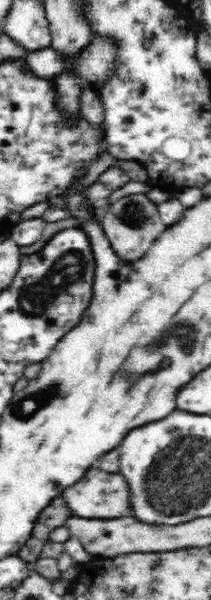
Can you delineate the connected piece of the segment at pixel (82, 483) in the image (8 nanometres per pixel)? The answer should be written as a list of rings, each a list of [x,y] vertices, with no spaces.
[[[94,467],[86,472],[83,479],[65,488],[61,496],[73,516],[87,519],[115,519],[125,515],[131,516],[129,489],[130,486],[121,477],[121,473],[108,473]]]

